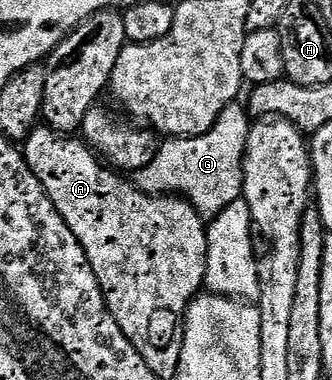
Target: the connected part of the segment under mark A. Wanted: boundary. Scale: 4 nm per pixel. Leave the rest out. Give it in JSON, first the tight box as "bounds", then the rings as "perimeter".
{"bounds":[21,124,207,362],"perimeter":[[[39,124],[31,130],[30,135],[24,139],[21,152],[28,164],[28,168],[36,176],[36,180],[40,180],[44,192],[52,200],[56,212],[60,212],[64,224],[68,224],[68,228],[72,228],[72,236],[76,236],[76,240],[80,240],[80,248],[84,248],[84,252],[88,256],[88,264],[92,264],[92,272],[100,284],[102,295],[106,301],[106,307],[109,308],[110,315],[116,320],[116,324],[120,324],[120,332],[124,332],[124,336],[133,346],[140,346],[140,348],[144,350],[144,356],[148,356],[148,360],[154,362],[154,352],[152,352],[152,348],[146,344],[146,340],[148,340],[148,322],[150,322],[150,316],[152,316],[152,312],[154,312],[154,302],[172,302],[172,300],[176,300],[176,292],[193,292],[194,295],[197,295],[199,291],[203,289],[206,280],[207,227],[203,215],[199,214],[197,208],[190,205],[190,203],[181,196],[155,196],[146,194],[138,189],[133,181],[126,179],[125,182],[125,180],[122,179],[125,177],[119,176],[113,169],[103,165],[99,155],[95,153],[81,137],[60,134],[56,130],[51,130],[50,127],[45,124]]]}

